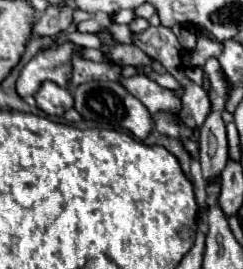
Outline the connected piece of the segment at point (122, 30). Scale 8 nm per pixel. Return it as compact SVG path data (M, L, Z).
M110 23L106 27L107 31L113 35L115 41L121 44L131 44L133 43L132 33L127 25Z

